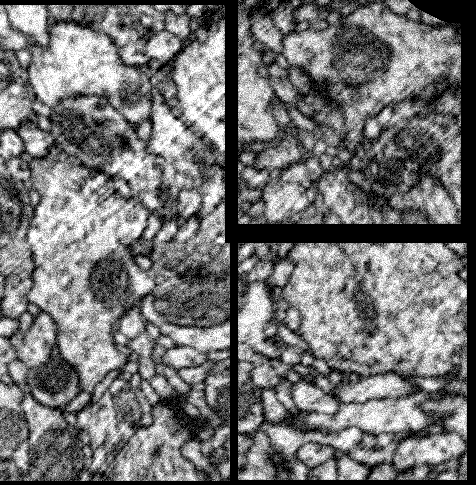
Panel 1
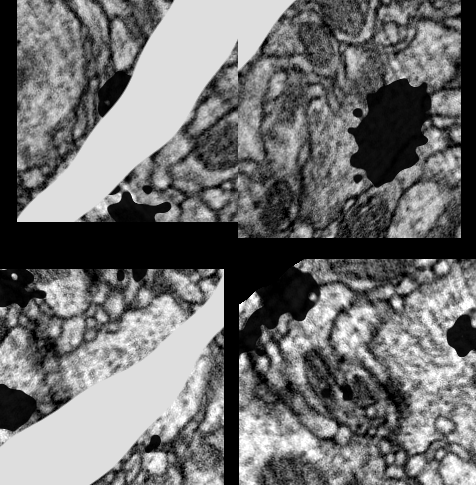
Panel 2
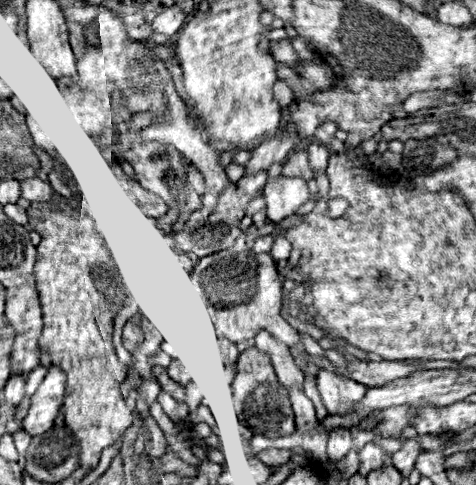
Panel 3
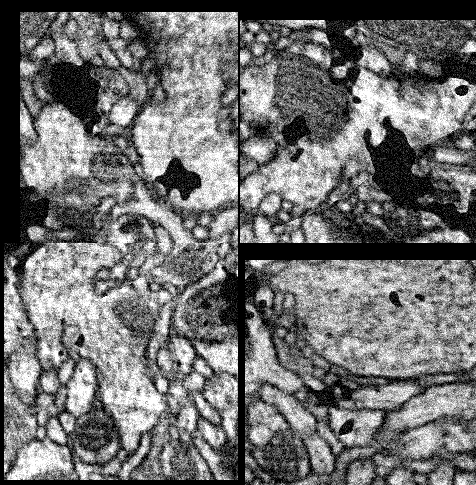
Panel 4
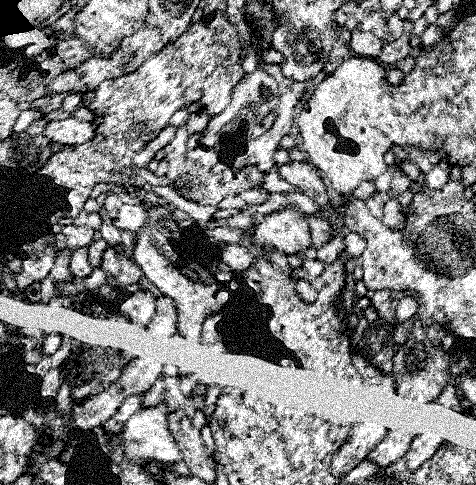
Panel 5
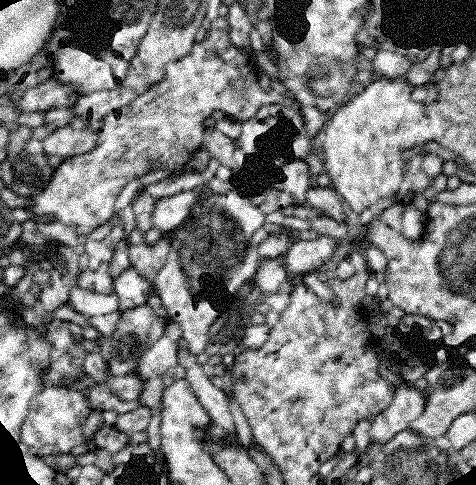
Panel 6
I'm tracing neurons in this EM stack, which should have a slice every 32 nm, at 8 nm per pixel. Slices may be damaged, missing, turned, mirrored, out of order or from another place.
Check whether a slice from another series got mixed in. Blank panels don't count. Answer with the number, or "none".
none

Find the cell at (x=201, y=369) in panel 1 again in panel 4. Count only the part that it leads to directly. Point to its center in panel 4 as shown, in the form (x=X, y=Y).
(x=229, y=420)

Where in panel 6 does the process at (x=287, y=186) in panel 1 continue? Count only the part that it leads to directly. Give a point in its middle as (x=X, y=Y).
(x=303, y=256)

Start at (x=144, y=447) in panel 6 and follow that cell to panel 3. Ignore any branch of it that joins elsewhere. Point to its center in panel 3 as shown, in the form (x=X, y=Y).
(x=370, y=457)

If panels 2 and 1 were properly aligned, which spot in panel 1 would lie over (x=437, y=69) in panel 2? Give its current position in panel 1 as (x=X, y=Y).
(x=74, y=351)

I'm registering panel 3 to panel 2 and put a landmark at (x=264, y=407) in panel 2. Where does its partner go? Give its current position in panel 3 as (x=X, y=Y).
(x=465, y=70)

